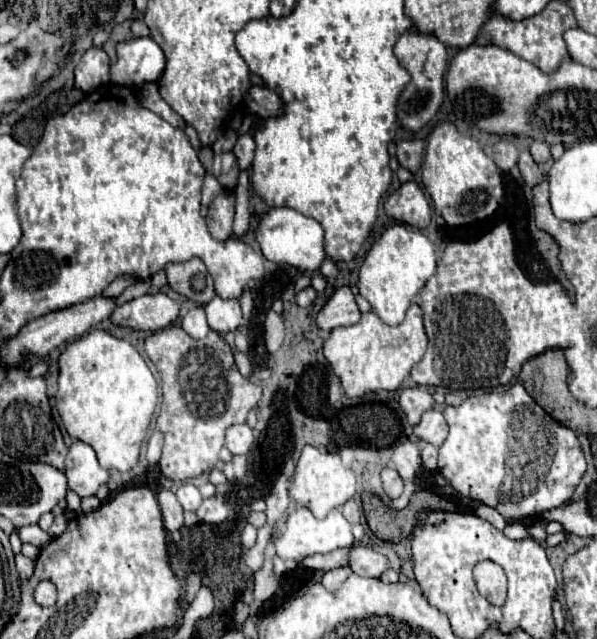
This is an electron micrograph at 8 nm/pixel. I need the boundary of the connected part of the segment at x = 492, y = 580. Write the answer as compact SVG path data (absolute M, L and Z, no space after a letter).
M482 561L474 567L474 577L476 577L476 585L490 587L492 605L504 605L504 601L506 601L506 575L500 565L496 565L492 561Z

